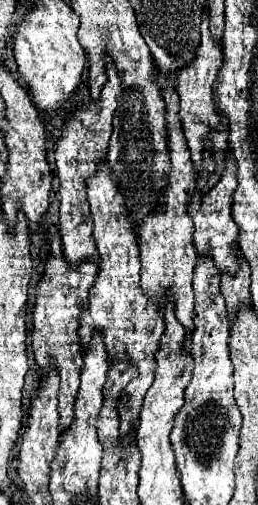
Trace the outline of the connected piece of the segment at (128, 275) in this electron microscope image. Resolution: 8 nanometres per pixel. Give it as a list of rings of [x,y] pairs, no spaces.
[[[108,163],[100,165],[98,173],[86,181],[88,185],[88,203],[94,217],[94,241],[100,253],[100,269],[96,281],[90,289],[88,311],[80,319],[80,345],[82,351],[88,349],[94,333],[98,331],[104,339],[104,347],[110,363],[132,363],[138,367],[138,377],[134,377],[124,393],[128,395],[126,403],[118,405],[120,413],[120,437],[124,439],[138,427],[138,413],[142,409],[144,395],[154,381],[154,355],[164,333],[164,319],[154,307],[154,303],[140,289],[140,253],[138,241],[132,229],[132,223],[124,209],[124,199],[116,189],[116,183],[110,179]]]

